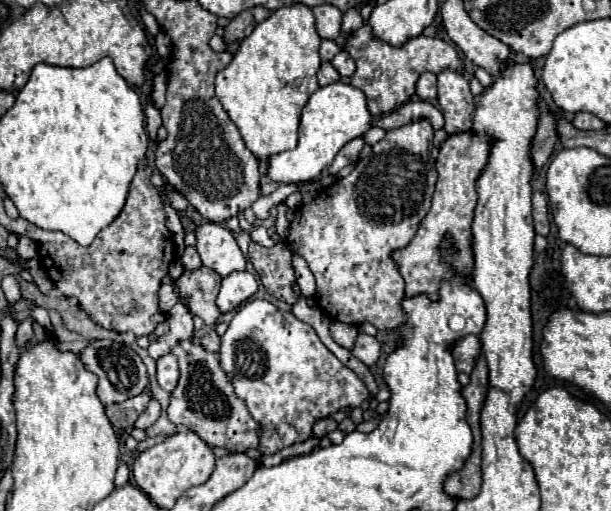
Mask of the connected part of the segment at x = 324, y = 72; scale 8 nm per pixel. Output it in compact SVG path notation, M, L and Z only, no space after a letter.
M324 62L318 70L318 82L320 86L328 86L332 82L338 82L340 80L340 74L336 72L336 68L330 64L330 62Z

